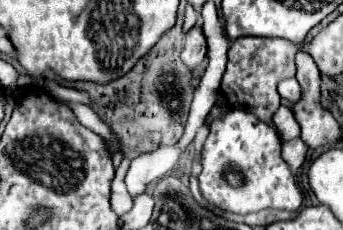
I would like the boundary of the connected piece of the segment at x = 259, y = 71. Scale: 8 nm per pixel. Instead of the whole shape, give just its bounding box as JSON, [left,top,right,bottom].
[221,36,299,130]

